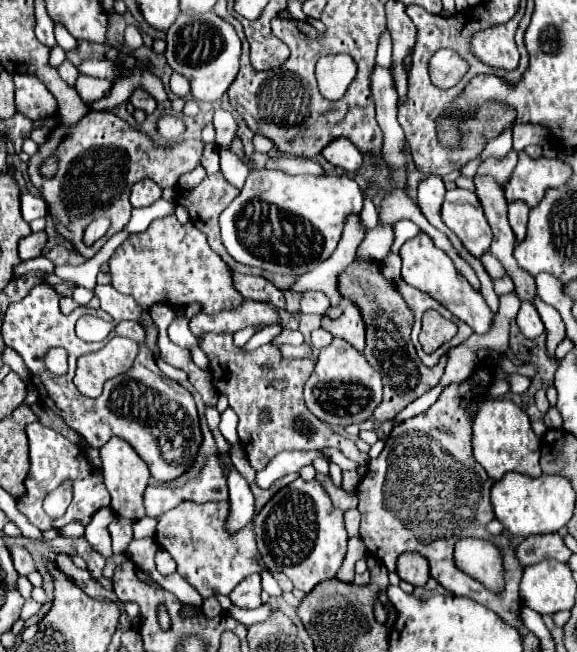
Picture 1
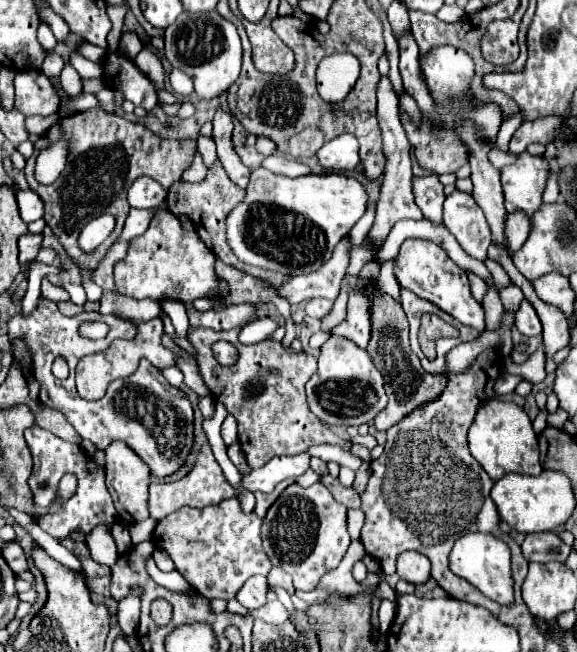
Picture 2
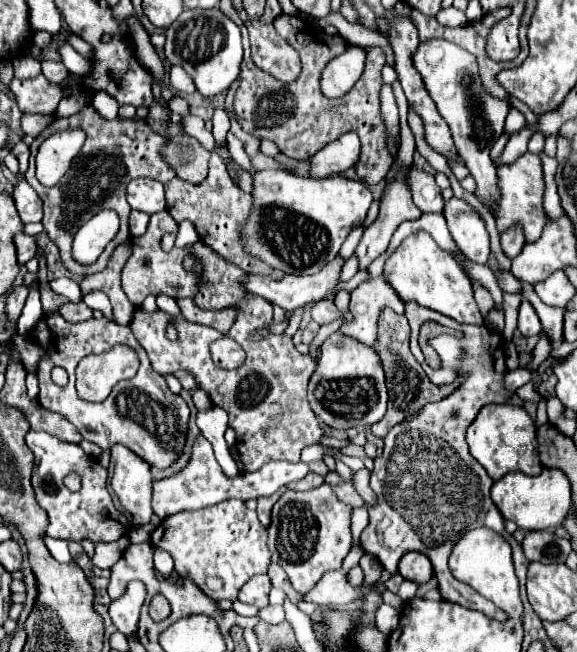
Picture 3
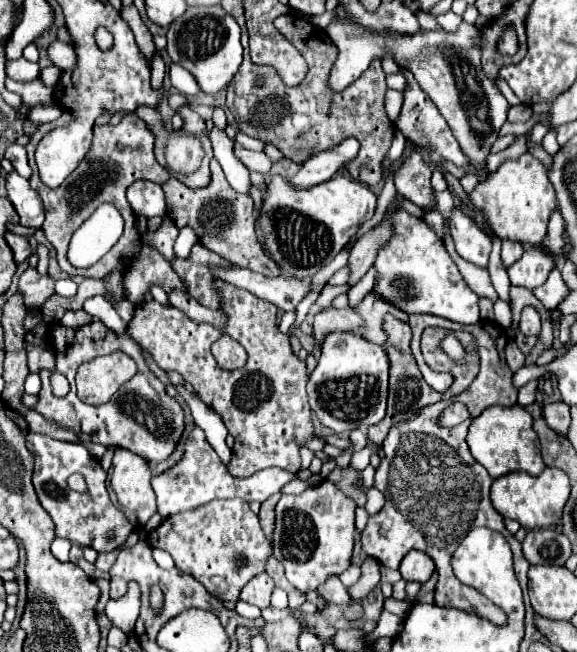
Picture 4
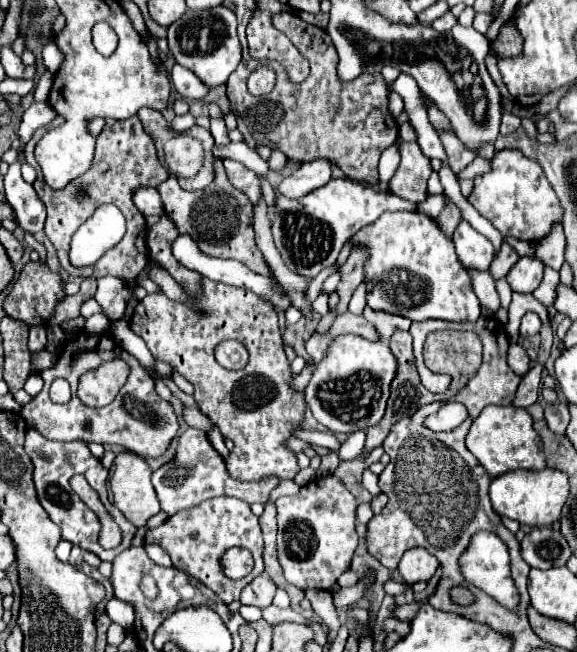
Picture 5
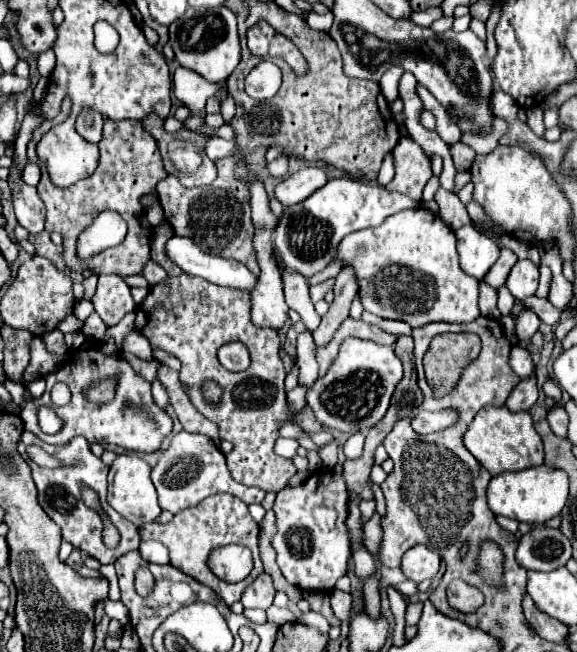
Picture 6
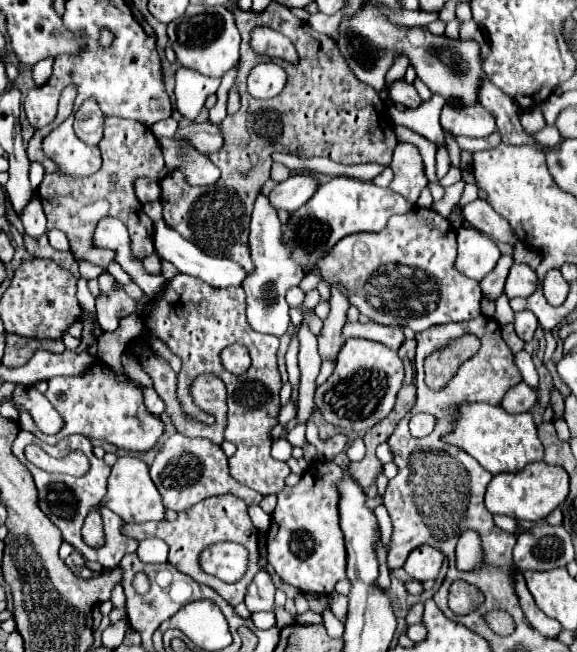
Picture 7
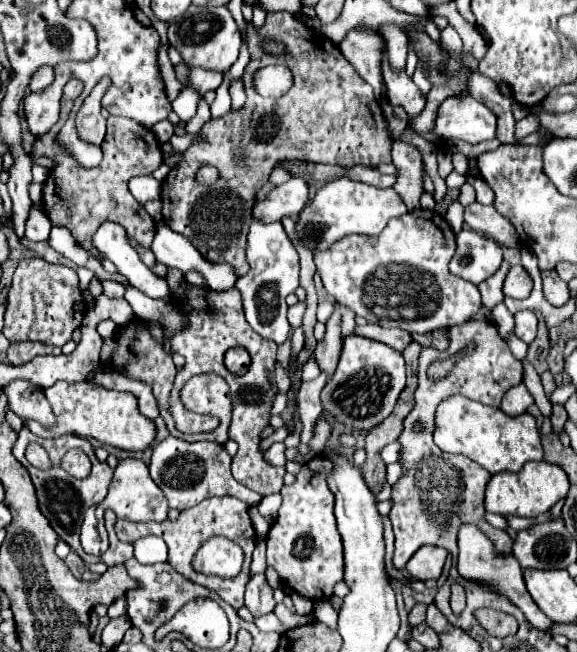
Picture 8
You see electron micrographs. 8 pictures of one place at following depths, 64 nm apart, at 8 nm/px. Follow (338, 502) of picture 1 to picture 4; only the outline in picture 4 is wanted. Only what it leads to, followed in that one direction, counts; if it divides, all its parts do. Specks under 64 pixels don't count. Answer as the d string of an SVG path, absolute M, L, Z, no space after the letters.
M334 468L330 474L328 474L328 478L326 480L330 480L330 482L334 482L348 498L352 498L358 506L364 506L364 502L366 502L366 498L364 498L364 494L358 490L358 484L356 484L356 480L358 480L358 472L354 470L354 468Z

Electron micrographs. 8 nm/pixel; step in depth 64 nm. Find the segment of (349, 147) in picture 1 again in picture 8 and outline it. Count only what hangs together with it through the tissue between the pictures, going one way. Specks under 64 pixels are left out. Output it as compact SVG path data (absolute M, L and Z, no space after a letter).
M290 178L288 182L276 186L268 192L264 200L258 200L254 206L254 218L264 222L280 220L282 216L298 216L300 210L308 204L310 188L302 178Z

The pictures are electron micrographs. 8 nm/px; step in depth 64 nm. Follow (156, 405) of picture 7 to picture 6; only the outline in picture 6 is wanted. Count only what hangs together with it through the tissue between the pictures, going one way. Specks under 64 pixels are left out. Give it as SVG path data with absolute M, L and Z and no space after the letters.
M158 380L152 382L152 394L154 394L154 400L156 400L158 406L162 406L162 408L168 406L168 402L170 402L170 398L168 398L168 390L166 390Z

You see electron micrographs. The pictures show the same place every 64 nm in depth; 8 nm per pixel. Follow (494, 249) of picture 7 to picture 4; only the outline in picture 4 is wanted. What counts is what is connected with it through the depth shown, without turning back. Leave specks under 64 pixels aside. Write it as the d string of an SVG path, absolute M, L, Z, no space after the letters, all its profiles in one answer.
M458 206L452 208L448 222L458 254L468 262L486 268L492 250L492 238L484 230L480 230L478 224L468 214L464 214Z

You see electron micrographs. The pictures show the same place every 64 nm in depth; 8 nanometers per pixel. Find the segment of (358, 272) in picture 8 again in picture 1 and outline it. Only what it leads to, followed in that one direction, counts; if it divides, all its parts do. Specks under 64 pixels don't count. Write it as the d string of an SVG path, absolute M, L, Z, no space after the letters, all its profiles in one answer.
M420 232L418 236L406 240L406 244L402 244L400 256L402 256L402 278L410 286L428 292L442 306L446 306L456 318L466 322L476 334L486 334L492 330L494 312L484 302L482 294L468 284L468 280L456 270L454 262L448 258L448 254L444 250L436 248L434 240L426 232Z

